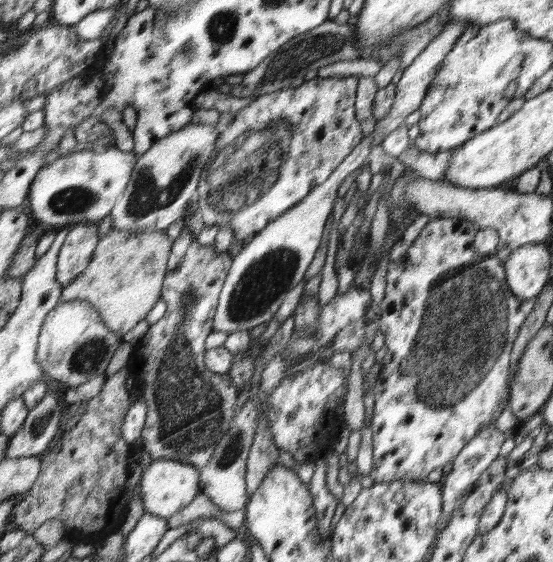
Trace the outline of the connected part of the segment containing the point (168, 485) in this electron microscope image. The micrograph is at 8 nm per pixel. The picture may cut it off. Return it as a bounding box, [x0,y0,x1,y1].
[141,458,201,518]

